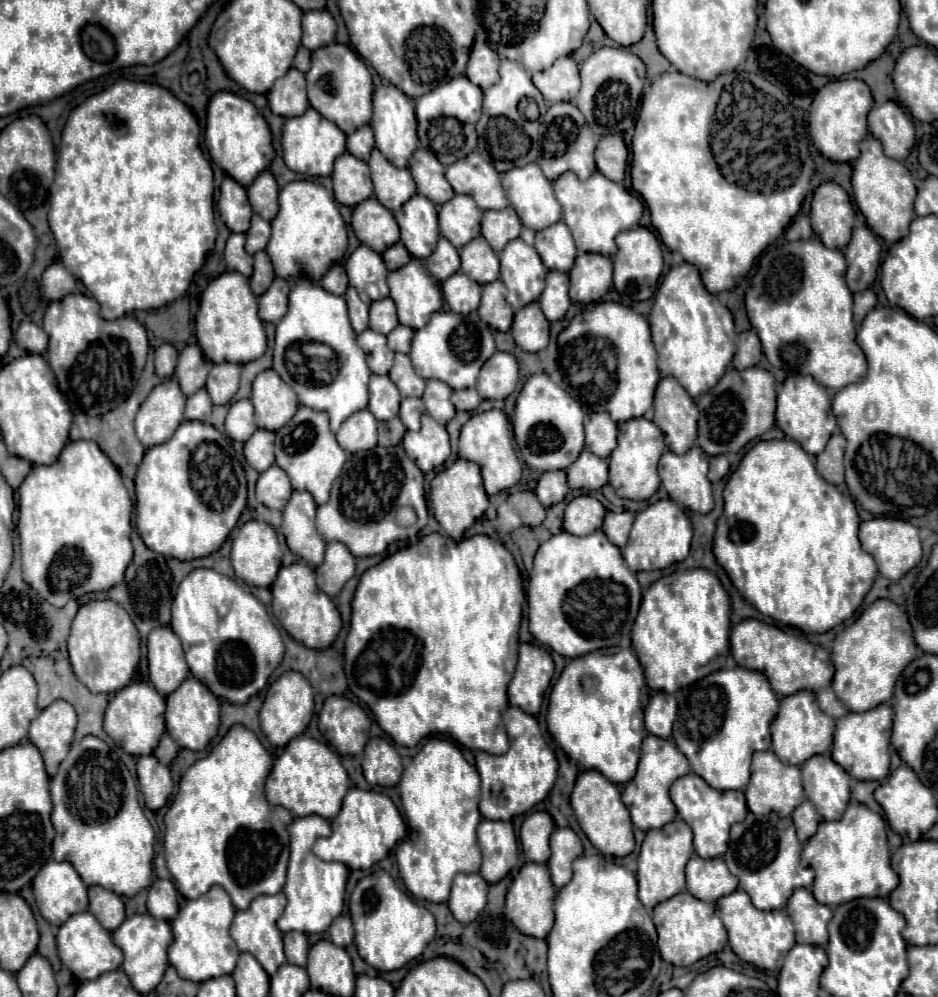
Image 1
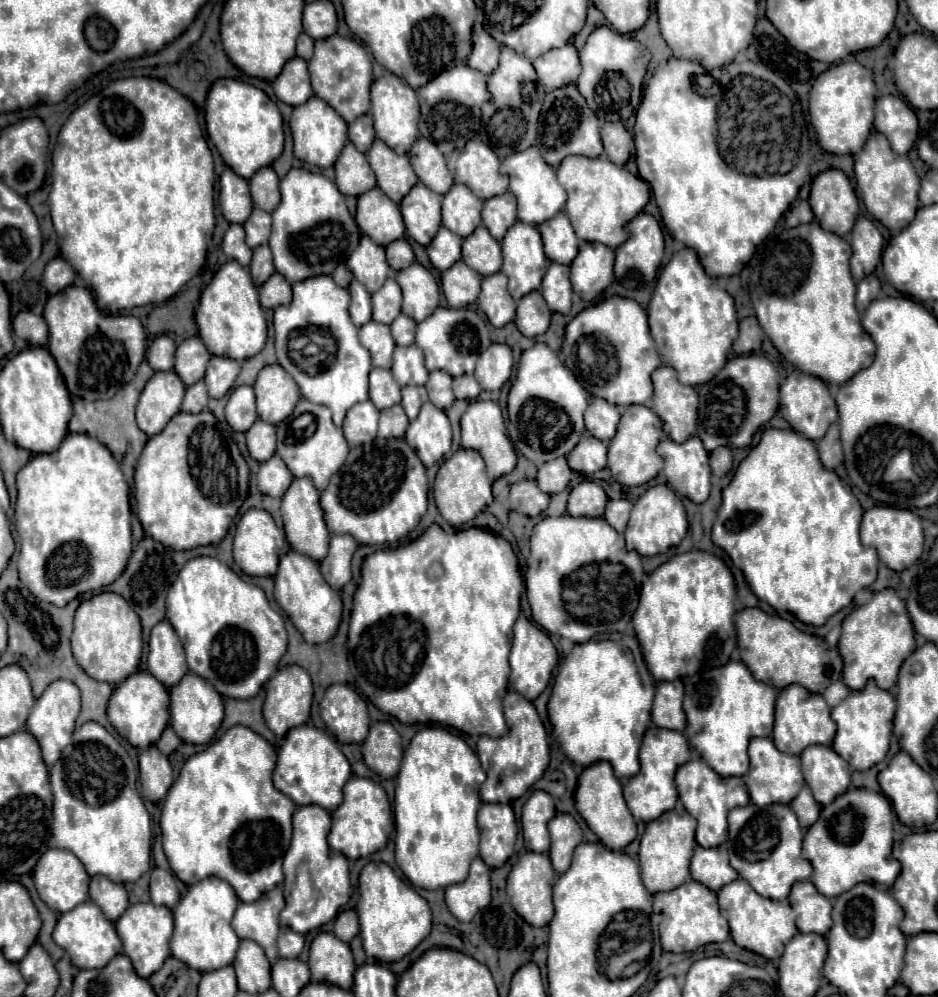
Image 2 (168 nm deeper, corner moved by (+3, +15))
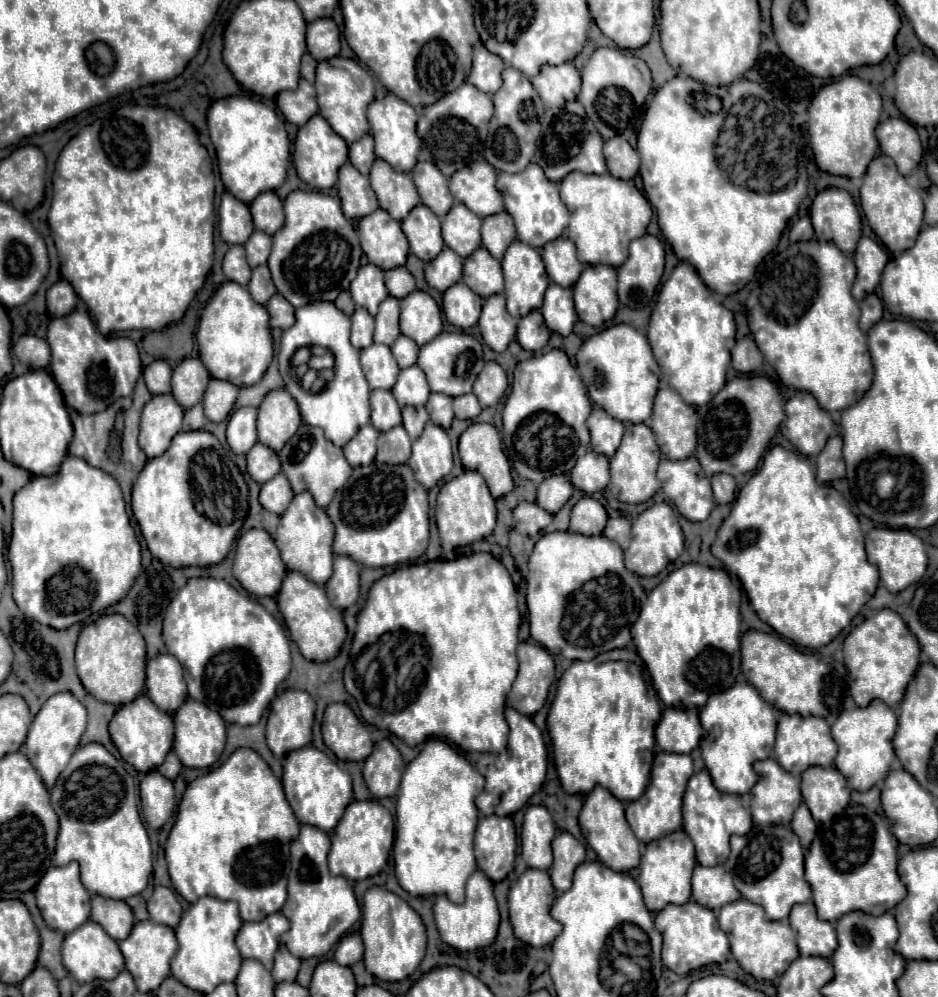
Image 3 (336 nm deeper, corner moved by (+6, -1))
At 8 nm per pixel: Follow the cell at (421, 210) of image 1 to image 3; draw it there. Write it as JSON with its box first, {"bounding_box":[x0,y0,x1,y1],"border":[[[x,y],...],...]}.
{"bounding_box":[402,204,444,262],"border":[[[418,204],[408,214],[408,220],[402,220],[402,228],[408,236],[412,254],[420,260],[430,262],[442,252],[444,240],[440,234],[440,218],[428,206]]]}

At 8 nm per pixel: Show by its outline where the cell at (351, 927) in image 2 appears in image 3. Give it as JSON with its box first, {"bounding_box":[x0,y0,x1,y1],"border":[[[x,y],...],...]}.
{"bounding_box":[334,934,364,966],"border":[[[348,934],[340,940],[334,952],[334,960],[342,966],[354,966],[364,956],[364,944],[360,934]]]}

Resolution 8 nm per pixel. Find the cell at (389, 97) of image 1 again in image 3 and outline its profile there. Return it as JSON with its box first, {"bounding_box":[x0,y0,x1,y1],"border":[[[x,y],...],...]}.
{"bounding_box":[368,94,420,172],"border":[[[388,94],[384,100],[374,100],[368,106],[368,122],[372,128],[370,134],[376,142],[376,156],[386,160],[388,164],[392,164],[392,168],[396,168],[396,172],[410,172],[416,166],[418,152],[420,152],[416,120],[418,120],[416,110],[394,94]]]}

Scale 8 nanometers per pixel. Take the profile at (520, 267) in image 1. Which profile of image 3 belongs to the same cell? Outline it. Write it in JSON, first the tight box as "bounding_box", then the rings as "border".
{"bounding_box":[502,240,550,318],"border":[[[514,240],[508,246],[508,252],[502,260],[502,270],[504,270],[504,280],[506,280],[504,294],[506,294],[506,302],[508,302],[508,312],[516,318],[522,318],[532,310],[538,310],[542,304],[542,298],[544,298],[544,292],[550,284],[550,278],[546,274],[540,252],[520,240]]]}

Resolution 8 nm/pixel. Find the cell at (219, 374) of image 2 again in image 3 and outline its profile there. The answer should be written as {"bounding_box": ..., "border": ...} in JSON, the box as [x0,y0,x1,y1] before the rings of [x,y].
{"bounding_box":[202,378,240,422],"border":[[[212,378],[212,384],[208,384],[208,392],[204,394],[204,400],[202,400],[206,418],[212,422],[226,420],[234,408],[238,390],[240,388],[234,384]]]}

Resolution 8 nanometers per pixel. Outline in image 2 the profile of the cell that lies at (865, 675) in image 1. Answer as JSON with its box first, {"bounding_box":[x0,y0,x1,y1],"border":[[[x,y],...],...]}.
{"bounding_box":[839,588,915,692],"border":[[[885,588],[873,596],[867,604],[857,606],[841,624],[839,654],[843,658],[843,682],[851,690],[859,692],[865,688],[867,680],[875,680],[879,688],[889,690],[899,674],[899,664],[915,648],[915,630],[907,614],[905,602],[895,594],[895,590]]]}

